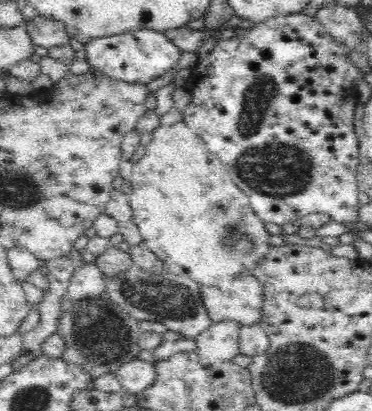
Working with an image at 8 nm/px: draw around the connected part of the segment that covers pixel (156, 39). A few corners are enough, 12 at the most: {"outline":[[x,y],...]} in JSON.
{"outline":[[150,28],[85,45],[93,72],[149,84],[182,51]]}

